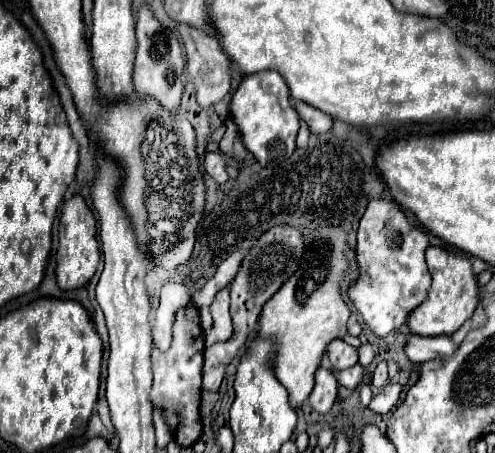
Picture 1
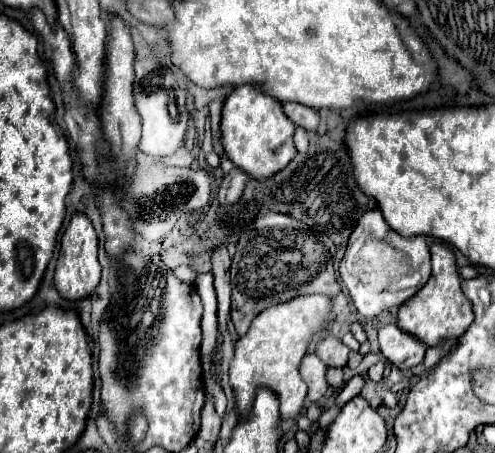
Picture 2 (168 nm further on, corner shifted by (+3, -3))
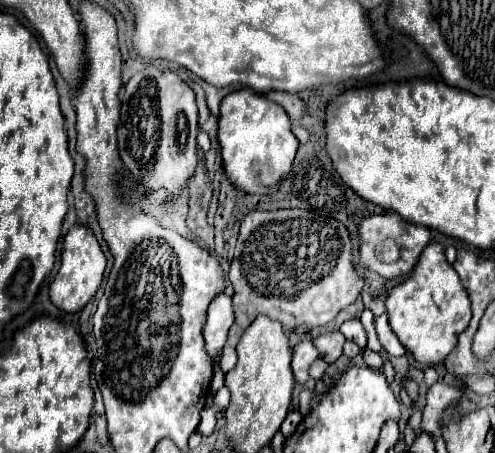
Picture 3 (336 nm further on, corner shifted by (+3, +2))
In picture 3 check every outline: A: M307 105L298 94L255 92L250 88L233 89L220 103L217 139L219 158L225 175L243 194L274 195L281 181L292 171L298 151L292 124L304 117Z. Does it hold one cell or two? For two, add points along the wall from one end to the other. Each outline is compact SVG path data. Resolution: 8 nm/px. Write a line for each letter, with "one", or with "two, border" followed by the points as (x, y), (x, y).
A: two, border (261, 94), (276, 102), (284, 110), (292, 123)

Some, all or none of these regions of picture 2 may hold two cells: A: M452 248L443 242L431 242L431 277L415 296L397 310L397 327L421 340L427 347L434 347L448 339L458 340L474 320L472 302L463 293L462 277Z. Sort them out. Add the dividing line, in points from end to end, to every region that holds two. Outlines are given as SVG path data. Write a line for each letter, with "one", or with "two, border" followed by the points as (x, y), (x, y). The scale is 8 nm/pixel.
A: one

